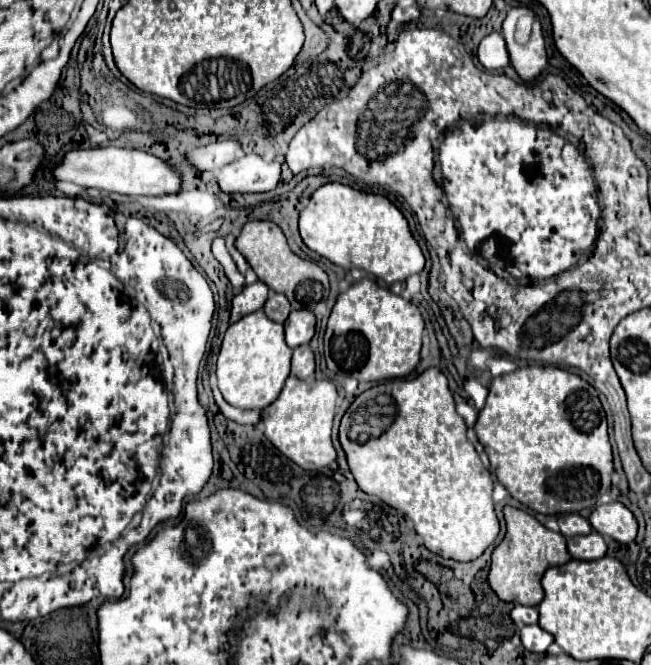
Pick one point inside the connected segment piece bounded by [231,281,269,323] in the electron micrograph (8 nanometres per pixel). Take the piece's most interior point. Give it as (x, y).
(252, 297)

